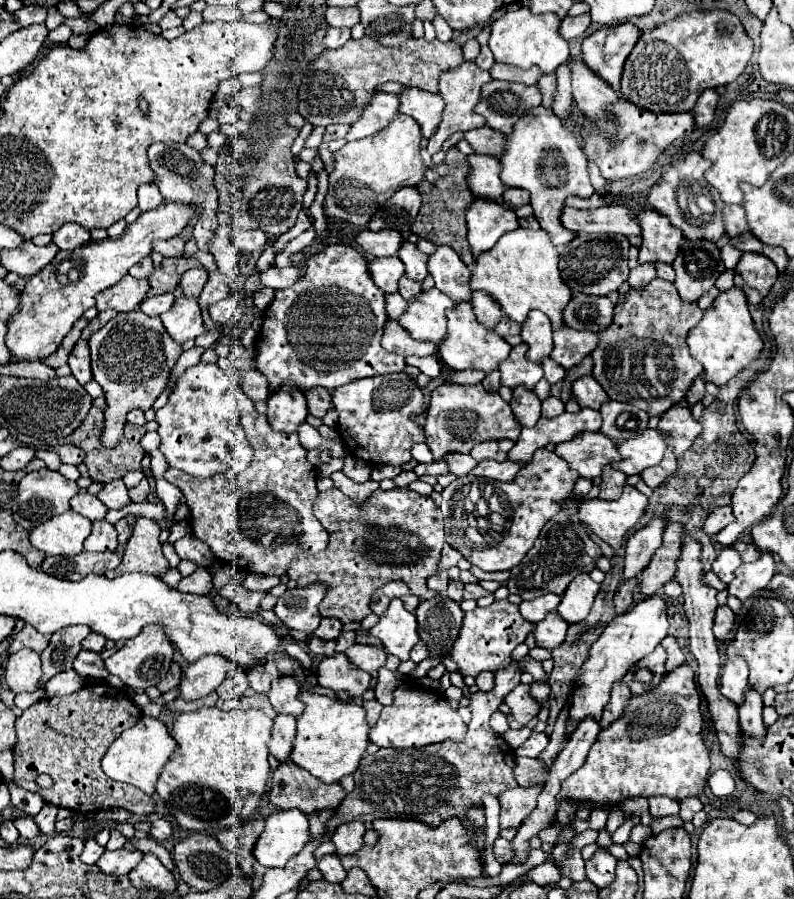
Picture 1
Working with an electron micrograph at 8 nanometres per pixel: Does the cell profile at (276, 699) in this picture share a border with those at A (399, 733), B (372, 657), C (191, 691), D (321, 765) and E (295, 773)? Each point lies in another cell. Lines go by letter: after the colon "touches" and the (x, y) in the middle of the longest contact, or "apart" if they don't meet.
A: apart
B: apart
C: apart
D: touches (301, 702)
E: apart

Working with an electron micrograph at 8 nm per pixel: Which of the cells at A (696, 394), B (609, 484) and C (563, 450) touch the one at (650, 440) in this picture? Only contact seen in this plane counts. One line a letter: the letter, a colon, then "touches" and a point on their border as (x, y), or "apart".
A: apart
B: touches (620, 471)
C: touches (619, 455)

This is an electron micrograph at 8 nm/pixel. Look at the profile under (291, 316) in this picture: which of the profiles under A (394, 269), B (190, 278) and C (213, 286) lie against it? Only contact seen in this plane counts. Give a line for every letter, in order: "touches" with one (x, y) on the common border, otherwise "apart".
A: touches (372, 279)
B: apart
C: apart

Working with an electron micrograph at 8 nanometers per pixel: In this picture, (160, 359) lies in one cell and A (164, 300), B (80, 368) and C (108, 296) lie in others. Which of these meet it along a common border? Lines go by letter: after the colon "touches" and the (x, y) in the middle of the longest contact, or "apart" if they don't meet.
A: touches (148, 315)
B: touches (90, 360)
C: touches (128, 311)

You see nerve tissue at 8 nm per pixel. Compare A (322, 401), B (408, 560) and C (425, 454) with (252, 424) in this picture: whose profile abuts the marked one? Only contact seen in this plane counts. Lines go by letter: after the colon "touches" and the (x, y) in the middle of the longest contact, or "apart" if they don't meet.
A: apart
B: touches (322, 527)
C: apart

